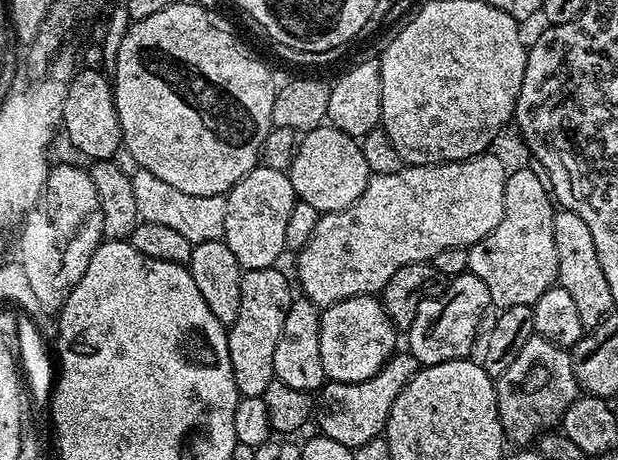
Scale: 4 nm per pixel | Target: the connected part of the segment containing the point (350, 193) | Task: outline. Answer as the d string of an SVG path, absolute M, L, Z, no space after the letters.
M321 126L303 133L287 174L292 179L297 197L310 202L310 206L322 214L351 208L354 202L358 202L362 190L366 190L370 175L357 137L347 136L342 130L331 126Z

